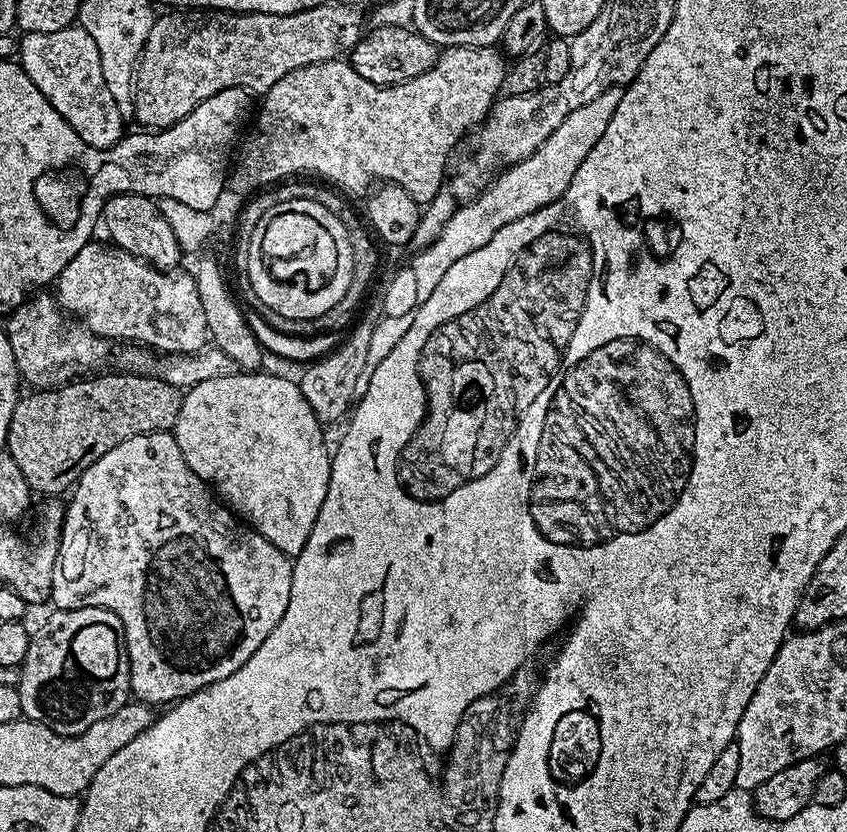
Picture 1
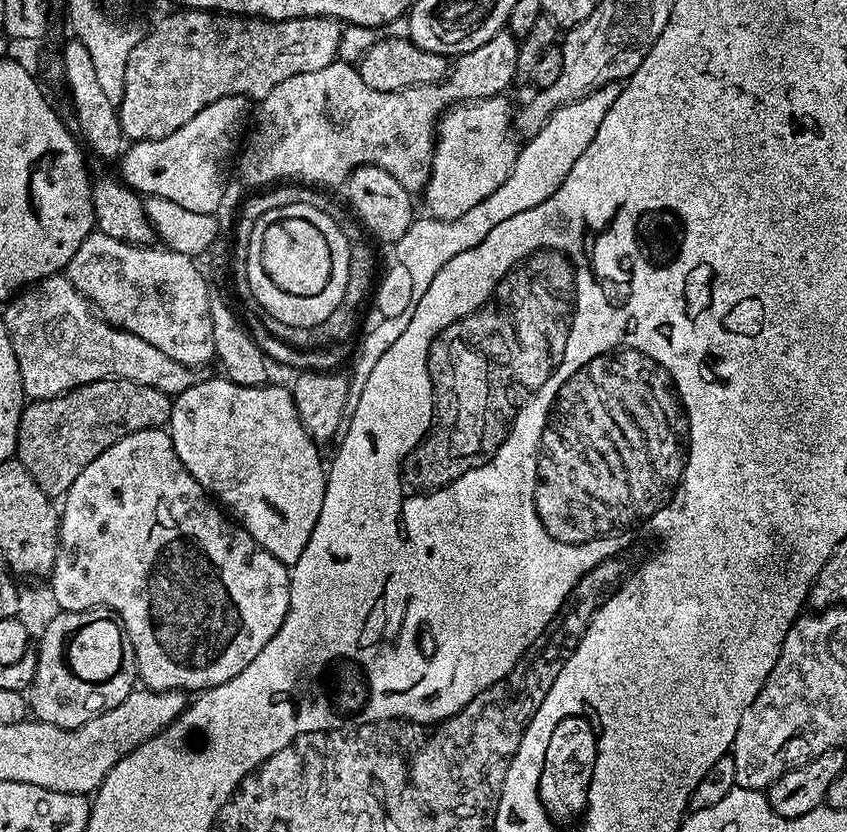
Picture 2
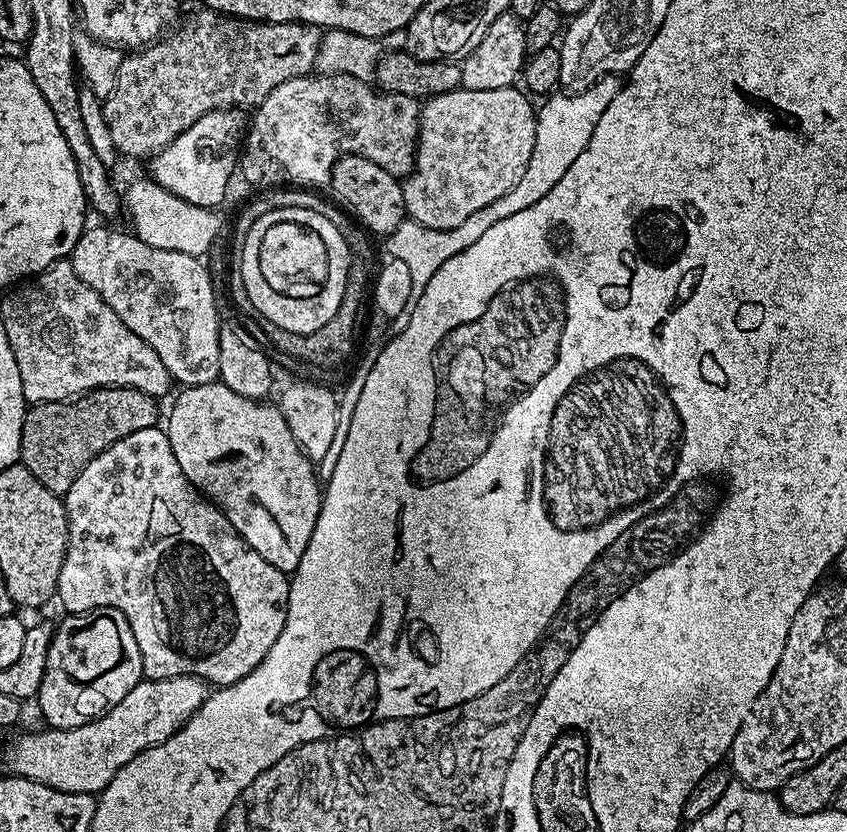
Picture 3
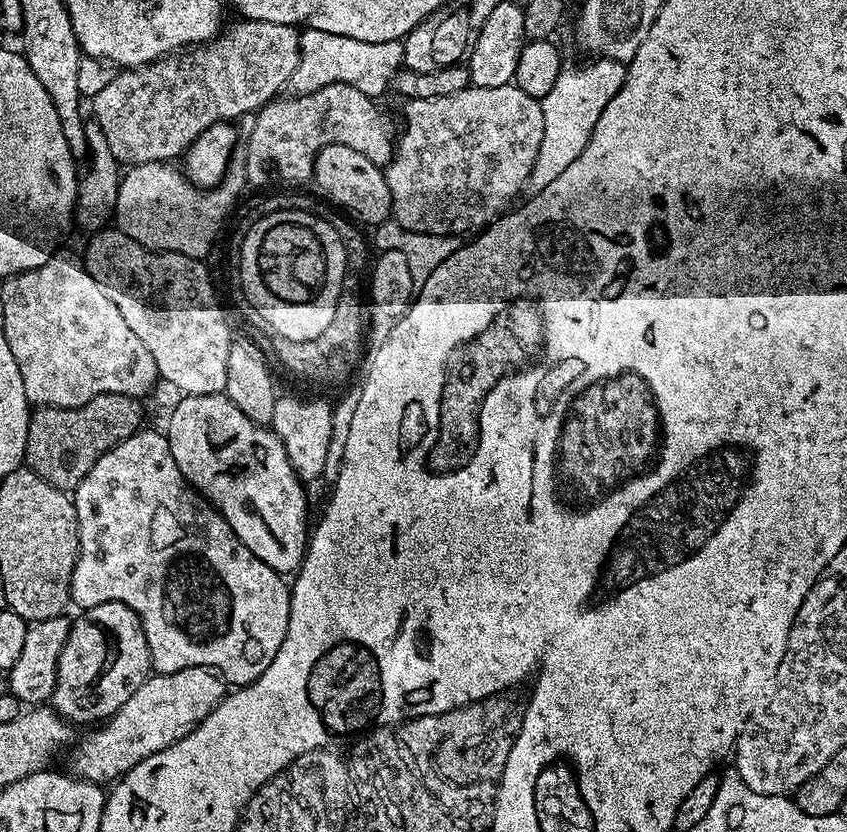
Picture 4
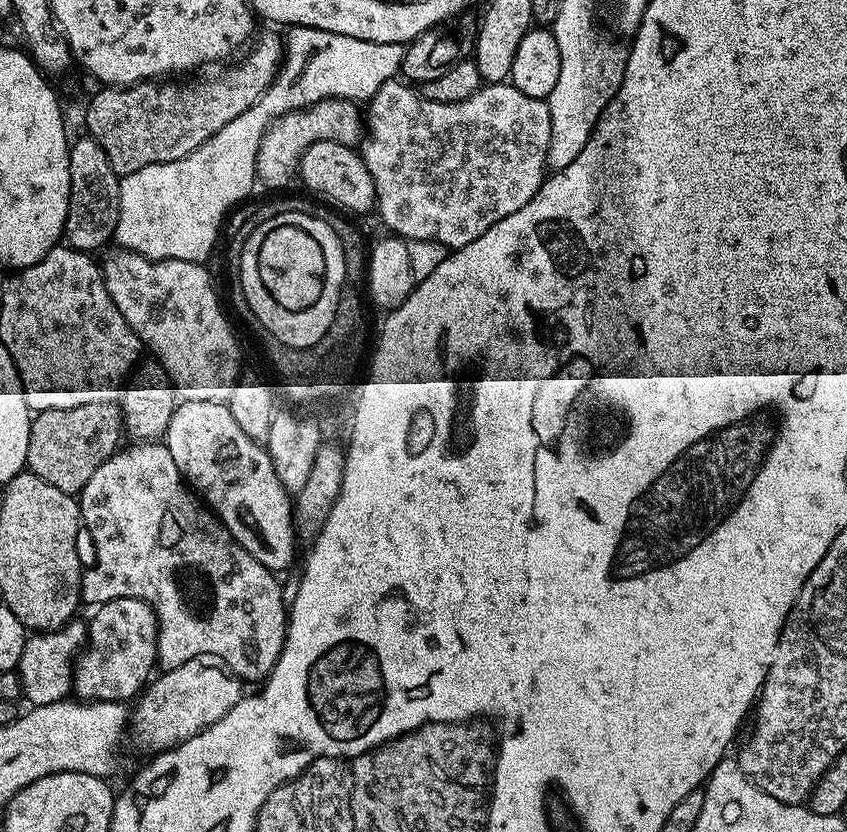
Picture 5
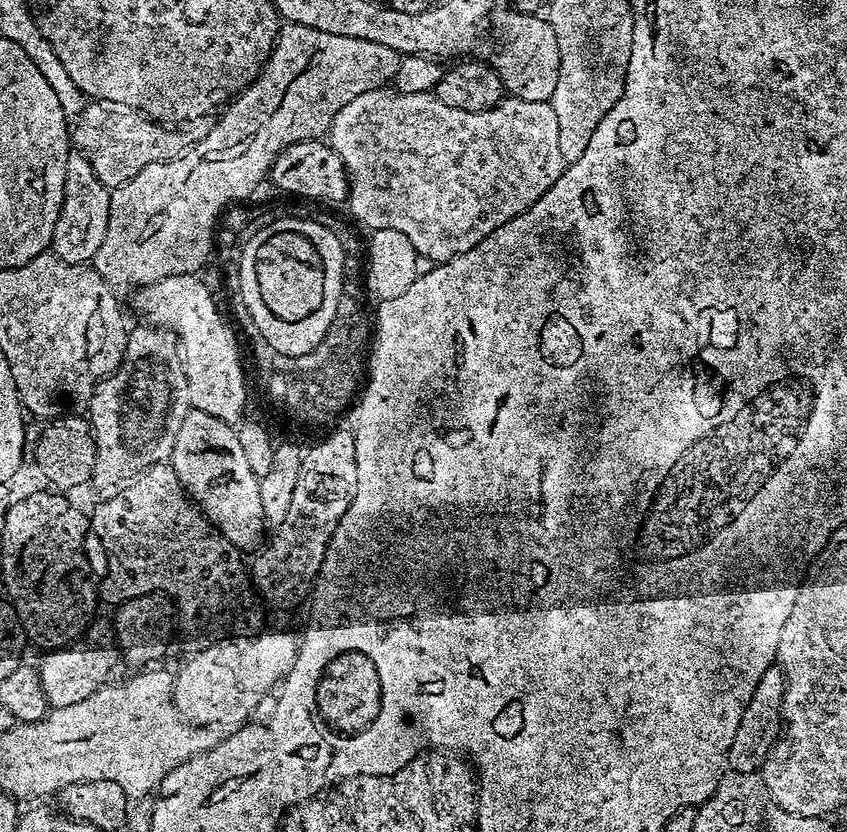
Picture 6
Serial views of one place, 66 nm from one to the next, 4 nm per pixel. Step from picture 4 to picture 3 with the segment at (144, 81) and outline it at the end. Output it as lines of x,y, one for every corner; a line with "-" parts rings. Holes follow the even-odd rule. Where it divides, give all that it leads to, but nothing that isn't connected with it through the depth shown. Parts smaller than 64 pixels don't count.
200,10
197,16
182,24
161,35
159,40
129,51
123,57
114,90
103,101
110,138
114,138
114,146
121,157
151,158
170,146
178,134
194,126
198,118
219,108
255,109
274,86
282,86
282,82
295,76
307,76
316,68
322,32
314,24
270,24
262,20
242,20
239,16
226,16
211,10

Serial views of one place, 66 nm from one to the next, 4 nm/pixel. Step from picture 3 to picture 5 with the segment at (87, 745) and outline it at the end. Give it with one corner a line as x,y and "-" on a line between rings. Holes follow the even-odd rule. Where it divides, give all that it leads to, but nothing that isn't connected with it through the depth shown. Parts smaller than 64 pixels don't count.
203,659
191,660
177,668
161,671
161,676
157,675
143,689
140,705
130,716
130,732
136,735
142,747
149,748
149,753
167,752
183,740
197,736
241,700
241,681
223,667
211,668
208,664
211,663

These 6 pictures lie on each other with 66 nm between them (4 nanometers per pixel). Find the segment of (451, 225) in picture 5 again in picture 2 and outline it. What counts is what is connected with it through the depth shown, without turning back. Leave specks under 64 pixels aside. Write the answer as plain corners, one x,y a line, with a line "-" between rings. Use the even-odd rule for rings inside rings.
503,95
491,96
485,100
461,102
448,109
440,117
436,129
436,149
432,152
432,169
428,185
424,187
422,199
428,207
427,215
433,220
453,220
466,214
473,206
478,206
482,198
490,198
498,186
510,178
510,170
514,170
516,156
520,153
521,145
514,131
514,108
504,101

